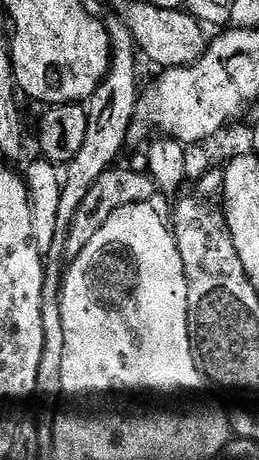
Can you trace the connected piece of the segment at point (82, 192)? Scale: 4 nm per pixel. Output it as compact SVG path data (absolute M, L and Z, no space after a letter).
M112 18L107 21L108 37L110 38L110 46L112 47L112 61L108 67L106 78L98 86L98 90L94 90L94 94L86 101L88 110L88 121L86 122L86 138L82 141L82 146L78 150L78 154L74 154L74 158L66 165L62 172L62 183L60 185L60 197L56 203L56 230L57 233L67 233L70 222L74 222L74 214L78 212L78 206L82 202L82 198L86 198L86 194L90 192L90 186L94 186L94 182L98 182L98 178L109 168L117 163L116 160L123 150L124 144L129 141L128 130L132 125L132 118L136 113L136 103L142 91L142 83L136 77L136 56L138 60L138 49L134 38L130 34L130 30L124 25L123 20Z

